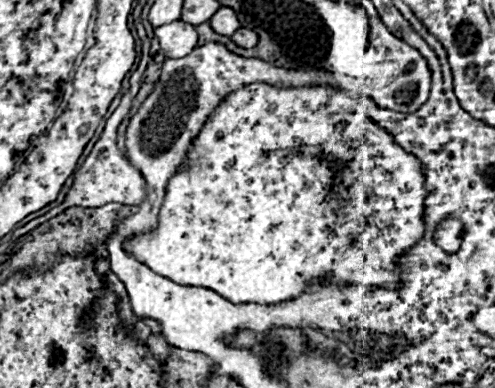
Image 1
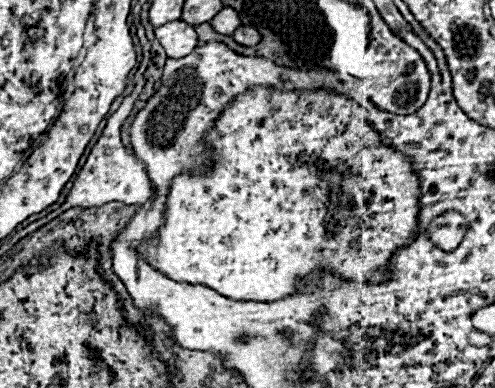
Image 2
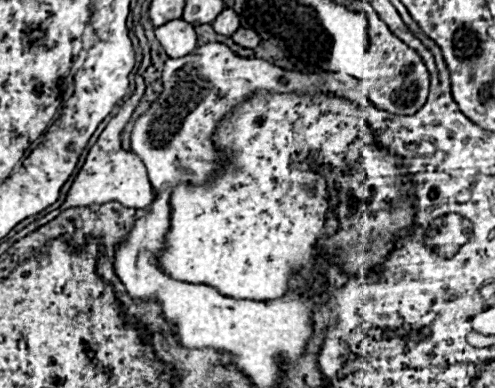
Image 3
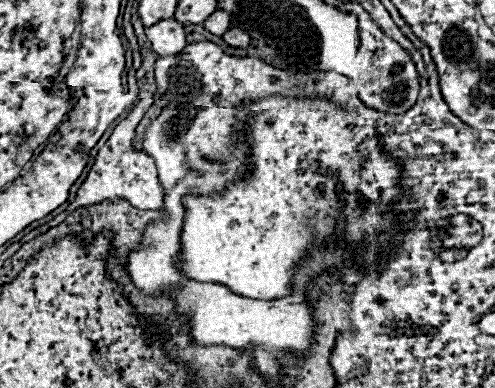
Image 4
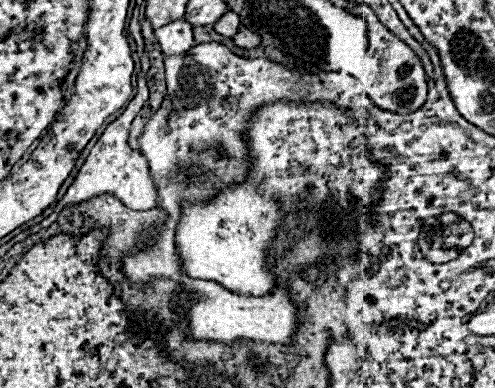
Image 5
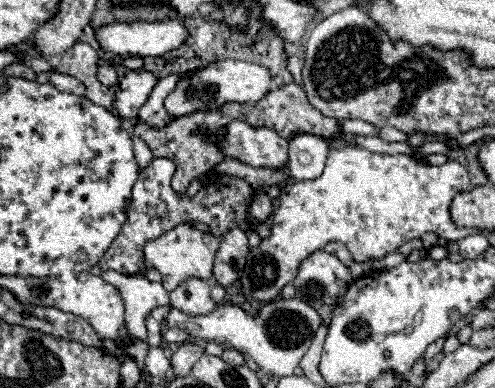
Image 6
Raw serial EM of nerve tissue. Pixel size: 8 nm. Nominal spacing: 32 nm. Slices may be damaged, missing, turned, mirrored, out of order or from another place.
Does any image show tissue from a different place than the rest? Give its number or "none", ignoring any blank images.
6

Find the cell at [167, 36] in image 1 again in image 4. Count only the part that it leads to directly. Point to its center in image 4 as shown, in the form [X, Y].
[168, 38]

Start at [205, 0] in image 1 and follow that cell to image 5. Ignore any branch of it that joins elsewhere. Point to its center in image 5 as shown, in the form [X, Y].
[203, 10]

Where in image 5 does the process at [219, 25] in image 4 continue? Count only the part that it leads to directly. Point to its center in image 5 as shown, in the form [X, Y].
[229, 26]

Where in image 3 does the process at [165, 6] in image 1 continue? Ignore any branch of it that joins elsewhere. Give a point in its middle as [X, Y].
[169, 5]

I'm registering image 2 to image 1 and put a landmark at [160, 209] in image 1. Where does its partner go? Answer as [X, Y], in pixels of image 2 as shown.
[160, 206]

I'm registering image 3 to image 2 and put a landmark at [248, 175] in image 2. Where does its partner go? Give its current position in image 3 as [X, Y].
[247, 173]

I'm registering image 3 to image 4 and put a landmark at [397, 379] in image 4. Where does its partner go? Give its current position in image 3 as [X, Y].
[388, 378]

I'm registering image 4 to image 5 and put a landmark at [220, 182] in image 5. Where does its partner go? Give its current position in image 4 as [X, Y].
[229, 183]

